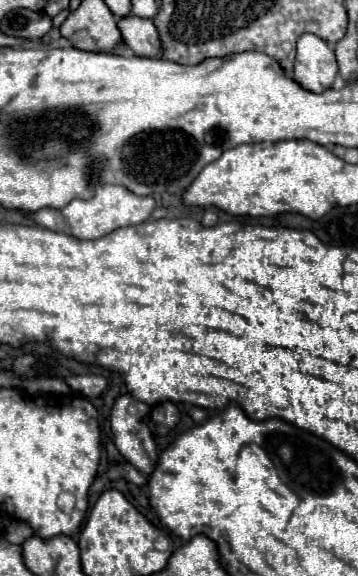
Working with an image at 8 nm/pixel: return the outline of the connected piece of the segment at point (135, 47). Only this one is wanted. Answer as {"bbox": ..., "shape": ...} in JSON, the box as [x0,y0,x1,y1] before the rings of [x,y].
{"bbox":[118,16,160,56],"shape":[[[122,16],[118,18],[118,30],[122,34],[122,40],[130,46],[130,50],[136,56],[154,56],[160,52],[160,38],[156,34],[156,26],[148,18],[138,16]]]}

